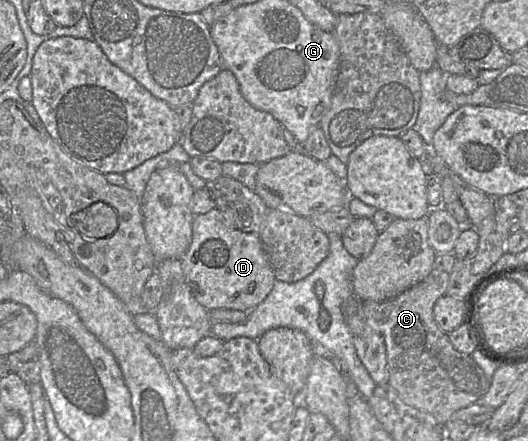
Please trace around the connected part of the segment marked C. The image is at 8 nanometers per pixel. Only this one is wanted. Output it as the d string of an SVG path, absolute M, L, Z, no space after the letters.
M434 268L424 281L393 299L383 302L363 302L363 312L368 325L381 333L385 341L389 372L388 383L406 404L433 415L441 425L445 425L457 410L480 400L491 384L470 355L461 353L454 348L448 334L440 329L434 318L434 305L440 297L446 294L448 282L449 274Z

